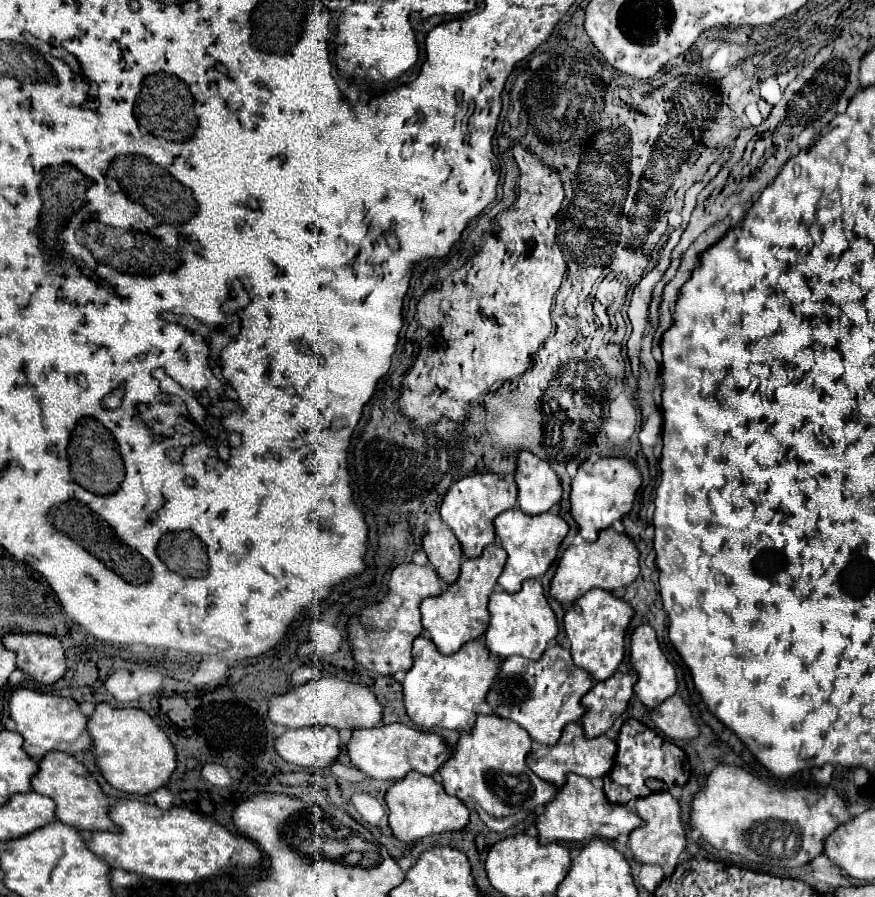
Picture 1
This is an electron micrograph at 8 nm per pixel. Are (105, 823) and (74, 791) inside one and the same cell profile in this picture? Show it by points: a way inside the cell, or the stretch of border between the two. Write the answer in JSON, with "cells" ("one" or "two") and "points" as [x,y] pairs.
{"cells":"one","points":[[91,796]]}

